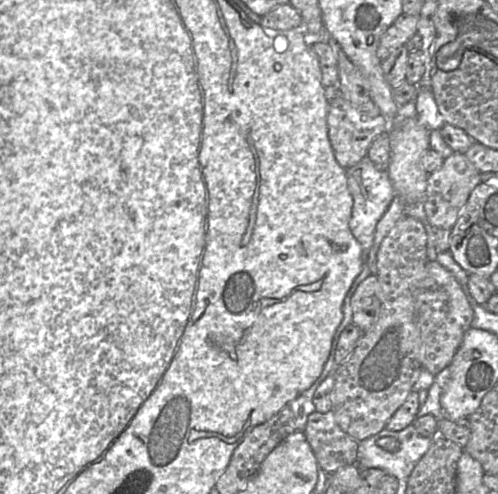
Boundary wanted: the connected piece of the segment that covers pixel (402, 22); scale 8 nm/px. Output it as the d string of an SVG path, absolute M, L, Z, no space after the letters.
M402 13L380 37L377 56L383 61L417 33L419 16Z

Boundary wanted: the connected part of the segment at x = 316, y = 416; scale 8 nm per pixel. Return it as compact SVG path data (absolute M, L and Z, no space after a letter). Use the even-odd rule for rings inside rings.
M333 410L312 412L303 433L319 467L326 473L332 474L344 466L356 464L359 442L341 430Z

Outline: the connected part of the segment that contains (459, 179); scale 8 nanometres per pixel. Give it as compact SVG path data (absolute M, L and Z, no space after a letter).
M458 152L444 159L440 169L428 174L424 210L428 222L436 229L451 230L472 190L482 182L480 171Z

